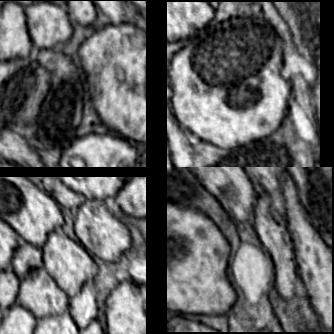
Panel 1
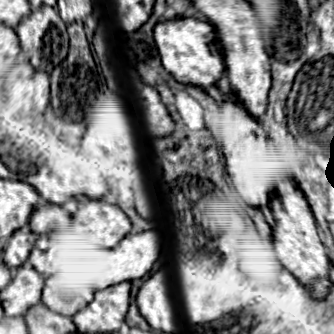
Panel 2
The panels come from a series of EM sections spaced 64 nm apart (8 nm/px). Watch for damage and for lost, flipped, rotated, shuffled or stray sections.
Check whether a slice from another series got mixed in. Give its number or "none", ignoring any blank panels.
none

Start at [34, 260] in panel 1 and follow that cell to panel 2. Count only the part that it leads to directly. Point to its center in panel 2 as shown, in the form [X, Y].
[51, 218]

